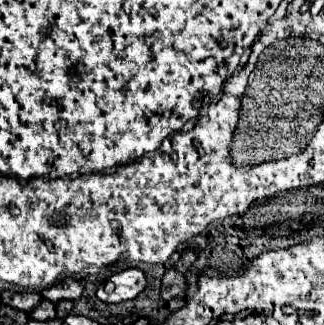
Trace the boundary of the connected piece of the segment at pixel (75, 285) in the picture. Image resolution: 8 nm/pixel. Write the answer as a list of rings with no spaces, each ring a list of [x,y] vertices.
[[[63,278],[61,282],[57,282],[51,288],[45,288],[41,292],[41,296],[51,300],[51,302],[77,300],[81,294],[83,294],[83,284],[79,280],[75,280],[75,278]]]

